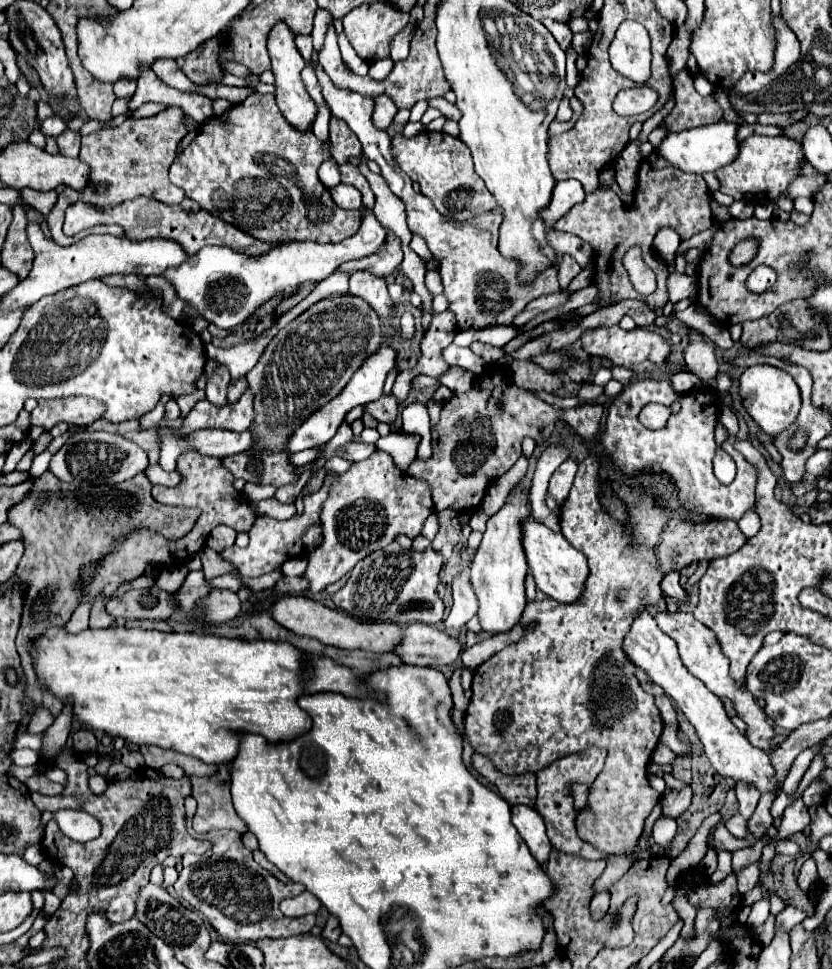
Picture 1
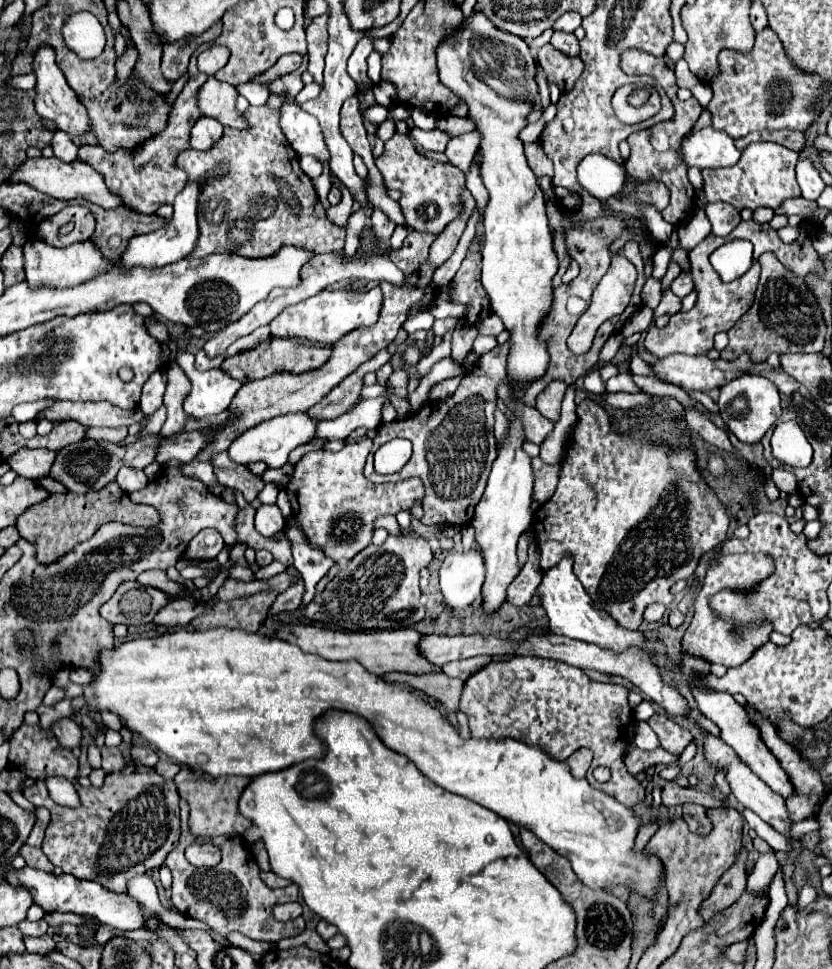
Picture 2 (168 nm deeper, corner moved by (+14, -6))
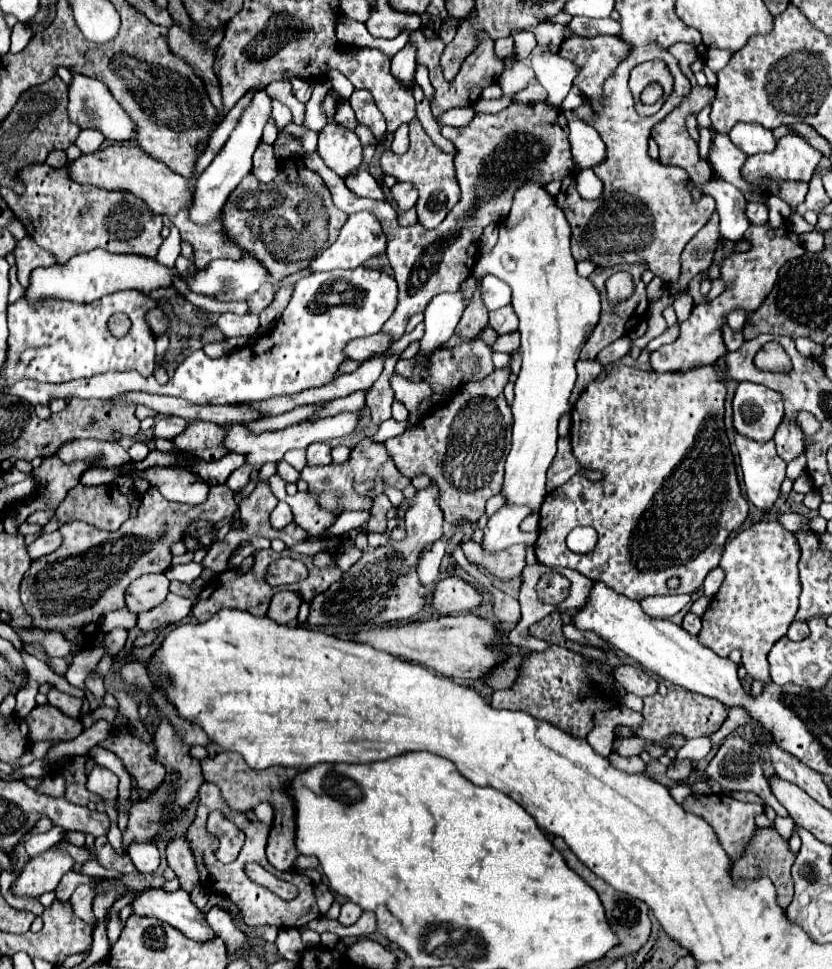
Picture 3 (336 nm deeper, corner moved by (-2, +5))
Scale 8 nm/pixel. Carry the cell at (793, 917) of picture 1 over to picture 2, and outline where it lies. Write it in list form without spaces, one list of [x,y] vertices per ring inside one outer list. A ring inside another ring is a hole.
[[[804,886],[802,890],[800,890],[800,896],[798,896],[798,910],[802,910],[802,908],[806,908],[810,902],[814,902],[816,900],[816,890],[814,888],[810,888],[810,886]]]

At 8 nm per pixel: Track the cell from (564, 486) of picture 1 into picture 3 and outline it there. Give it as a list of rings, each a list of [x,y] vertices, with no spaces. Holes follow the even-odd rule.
[[[560,437],[558,439],[558,453],[548,469],[548,479],[546,479],[546,485],[548,485],[548,491],[554,491],[556,487],[564,485],[570,477],[574,477],[576,473],[582,473],[591,481],[599,481],[603,478],[603,475],[598,471],[584,470],[578,461],[574,459],[574,453],[572,453],[572,447],[570,447],[570,439],[568,437]]]

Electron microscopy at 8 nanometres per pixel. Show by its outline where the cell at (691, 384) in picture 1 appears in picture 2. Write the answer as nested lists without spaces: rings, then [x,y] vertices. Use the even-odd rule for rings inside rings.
[[[619,373],[606,382],[606,392],[632,392],[632,394],[636,394],[636,392],[642,392],[642,388],[638,388],[632,382],[628,373]]]

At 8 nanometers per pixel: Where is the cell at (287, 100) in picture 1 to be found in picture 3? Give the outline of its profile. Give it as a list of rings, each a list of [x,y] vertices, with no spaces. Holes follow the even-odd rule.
[[[336,123],[326,125],[318,137],[318,153],[324,163],[342,179],[354,175],[362,165],[362,143],[354,131]]]

